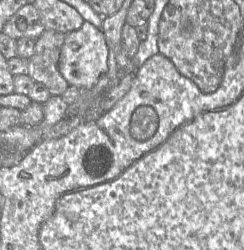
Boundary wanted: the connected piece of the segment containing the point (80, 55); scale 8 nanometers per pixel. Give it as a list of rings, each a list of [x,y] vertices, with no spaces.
[[[84,21],[78,30],[66,34],[60,52],[58,68],[69,85],[90,89],[107,72],[108,56],[109,47],[102,30]]]

